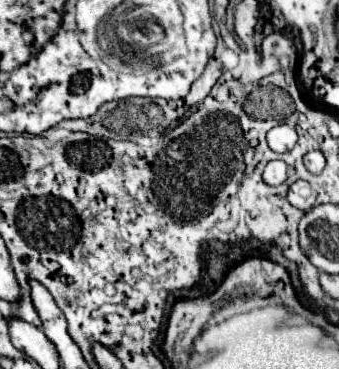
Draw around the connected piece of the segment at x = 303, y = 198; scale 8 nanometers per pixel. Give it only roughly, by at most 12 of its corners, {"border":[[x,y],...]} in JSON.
{"border":[[308,181],[290,185],[286,199],[300,211],[310,211],[316,189]]}

